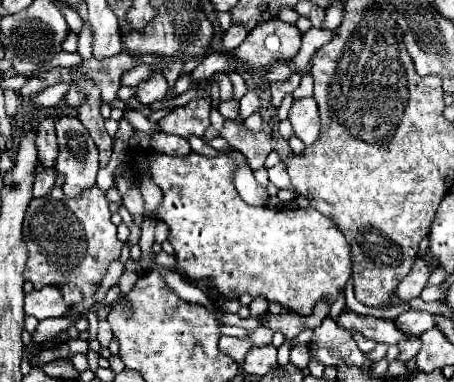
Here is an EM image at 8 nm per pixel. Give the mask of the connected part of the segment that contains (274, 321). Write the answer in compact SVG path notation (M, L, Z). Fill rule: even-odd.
M321 301L321 303L315 305L311 315L299 315L299 313L289 311L289 313L281 313L281 315L263 313L259 319L261 319L263 327L273 329L273 331L281 331L287 339L291 339L291 337L299 335L305 329L319 327L321 321L329 315L329 309L331 309L331 305L327 301Z

